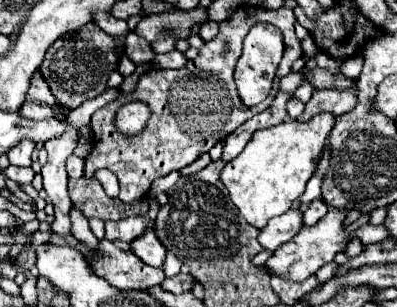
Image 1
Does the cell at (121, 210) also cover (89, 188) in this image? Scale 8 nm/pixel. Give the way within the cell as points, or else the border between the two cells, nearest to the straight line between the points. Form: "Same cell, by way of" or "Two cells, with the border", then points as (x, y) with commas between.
Same cell, by way of (101, 207)

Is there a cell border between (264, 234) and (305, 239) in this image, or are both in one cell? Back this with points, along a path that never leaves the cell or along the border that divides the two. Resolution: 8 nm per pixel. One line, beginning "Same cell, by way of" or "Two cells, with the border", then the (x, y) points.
Two cells, with the border (273, 252), (281, 245), (287, 244), (287, 241), (291, 241), (304, 226)

